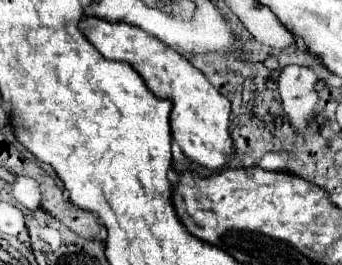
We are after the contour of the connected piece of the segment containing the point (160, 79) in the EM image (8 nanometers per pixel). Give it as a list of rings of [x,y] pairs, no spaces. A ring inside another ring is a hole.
[[[84,16],[78,28],[104,58],[128,62],[144,78],[154,96],[168,98],[172,102],[172,138],[188,158],[208,170],[218,170],[232,158],[232,138],[228,132],[230,102],[182,54],[166,46],[162,40],[150,36],[142,28],[124,22],[106,22],[96,16]]]

